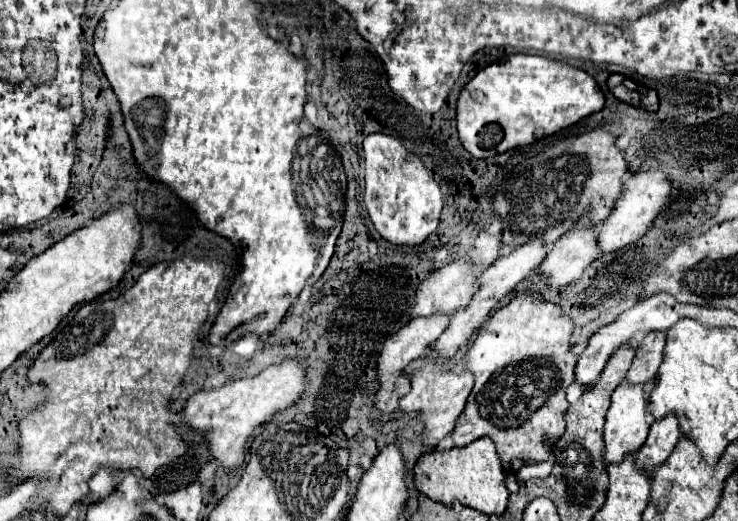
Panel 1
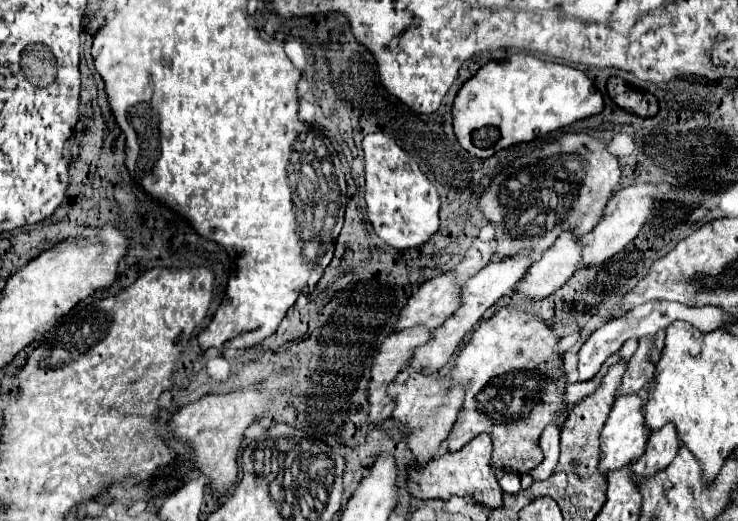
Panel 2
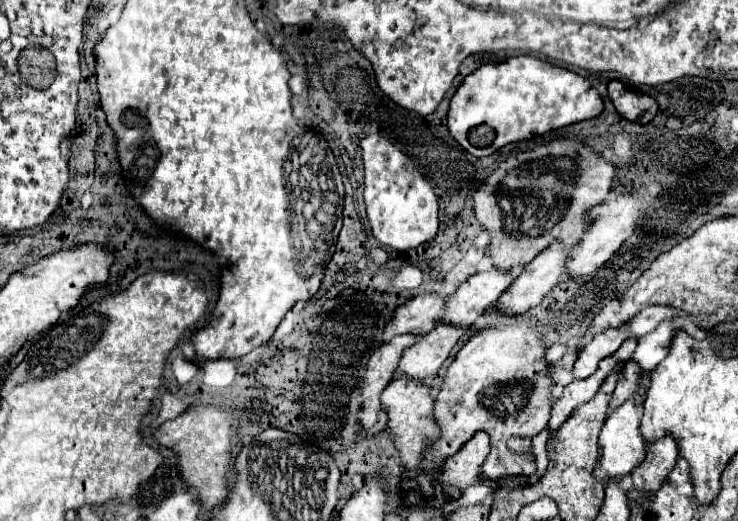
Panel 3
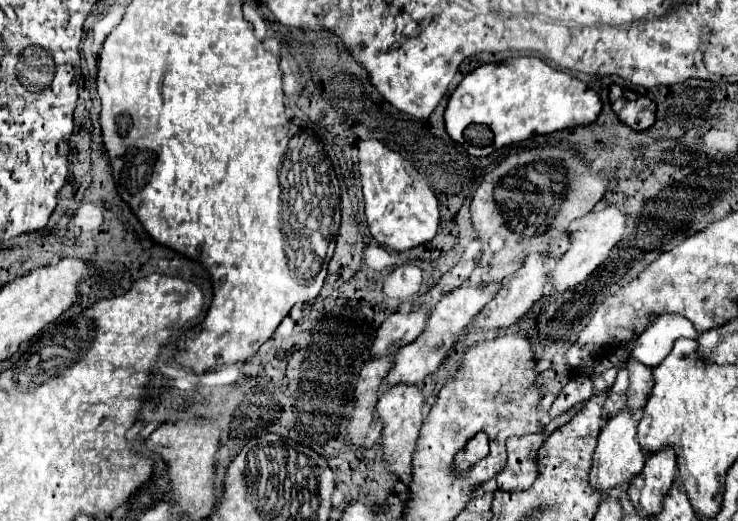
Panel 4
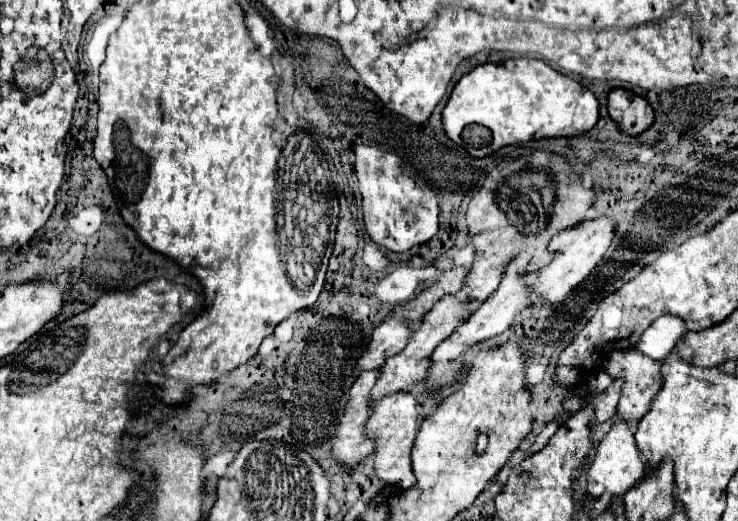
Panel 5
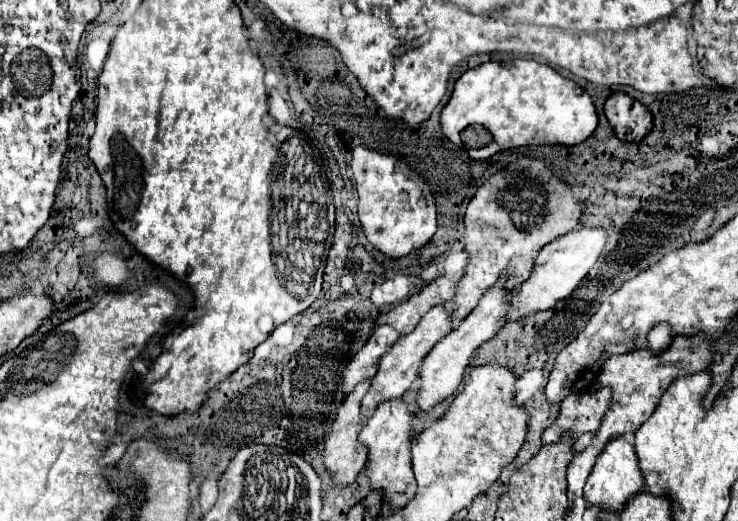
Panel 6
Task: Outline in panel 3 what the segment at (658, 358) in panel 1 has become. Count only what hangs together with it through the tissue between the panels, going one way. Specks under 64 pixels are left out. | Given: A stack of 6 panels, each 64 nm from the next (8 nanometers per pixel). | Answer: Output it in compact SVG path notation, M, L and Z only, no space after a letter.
M626 362L624 368L620 370L620 378L616 384L616 390L610 400L610 412L620 406L620 402L626 402L632 398L638 390L638 380L640 380L640 366L636 362Z

